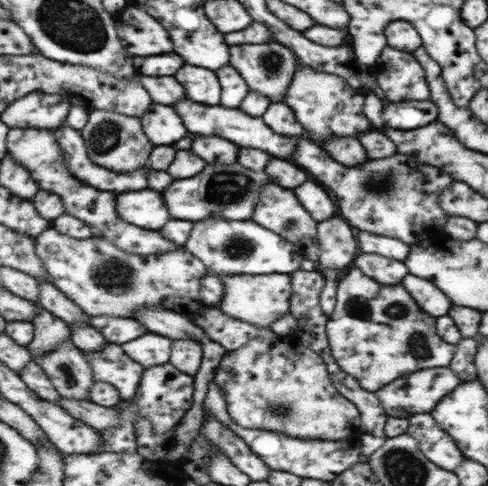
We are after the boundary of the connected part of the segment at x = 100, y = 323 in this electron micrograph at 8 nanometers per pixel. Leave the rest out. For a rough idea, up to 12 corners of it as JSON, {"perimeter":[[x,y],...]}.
{"perimeter":[[92,316],[90,324],[117,345],[149,332],[132,317]]}

